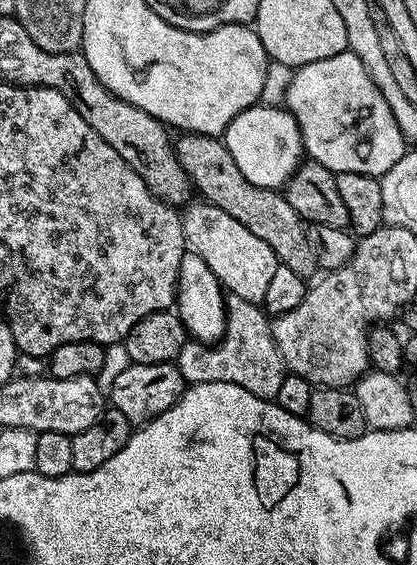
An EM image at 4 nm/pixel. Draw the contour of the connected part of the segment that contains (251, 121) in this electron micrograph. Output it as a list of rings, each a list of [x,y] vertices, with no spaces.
[[[259,103],[240,111],[232,123],[228,123],[224,140],[228,155],[232,155],[236,167],[240,167],[244,179],[256,187],[281,190],[304,160],[302,136],[296,119],[289,109]]]

